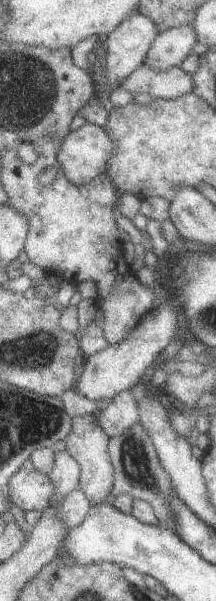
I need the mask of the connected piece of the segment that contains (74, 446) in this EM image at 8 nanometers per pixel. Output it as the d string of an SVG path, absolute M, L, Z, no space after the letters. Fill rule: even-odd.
M94 413L72 418L70 434L64 440L66 442L66 451L78 462L81 470L77 488L84 493L84 496L86 496L92 505L104 501L106 496L111 494L113 487L114 471L107 451L110 439L102 430Z

